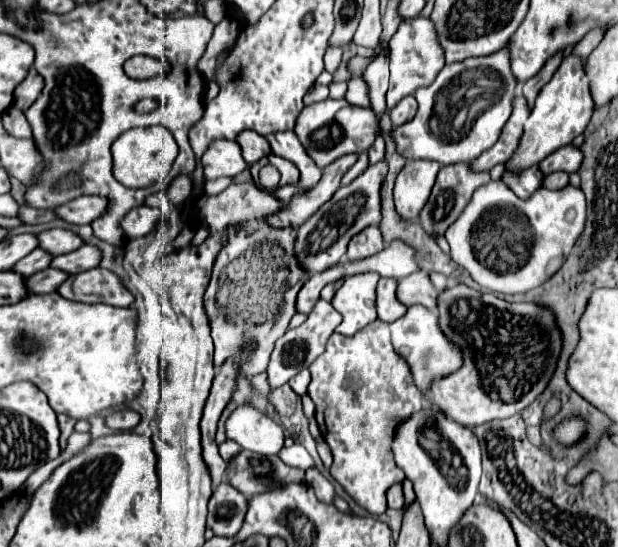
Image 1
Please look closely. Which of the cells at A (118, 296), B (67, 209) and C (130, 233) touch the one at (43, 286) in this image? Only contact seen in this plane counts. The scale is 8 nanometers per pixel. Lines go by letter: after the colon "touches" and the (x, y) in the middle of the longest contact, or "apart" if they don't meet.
A: touches (59, 284)
B: apart
C: apart

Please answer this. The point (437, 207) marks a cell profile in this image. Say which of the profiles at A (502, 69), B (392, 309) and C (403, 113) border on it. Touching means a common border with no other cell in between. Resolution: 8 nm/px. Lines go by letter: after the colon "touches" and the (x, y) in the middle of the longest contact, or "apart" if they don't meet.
A: touches (455, 163)
B: apart
C: apart

